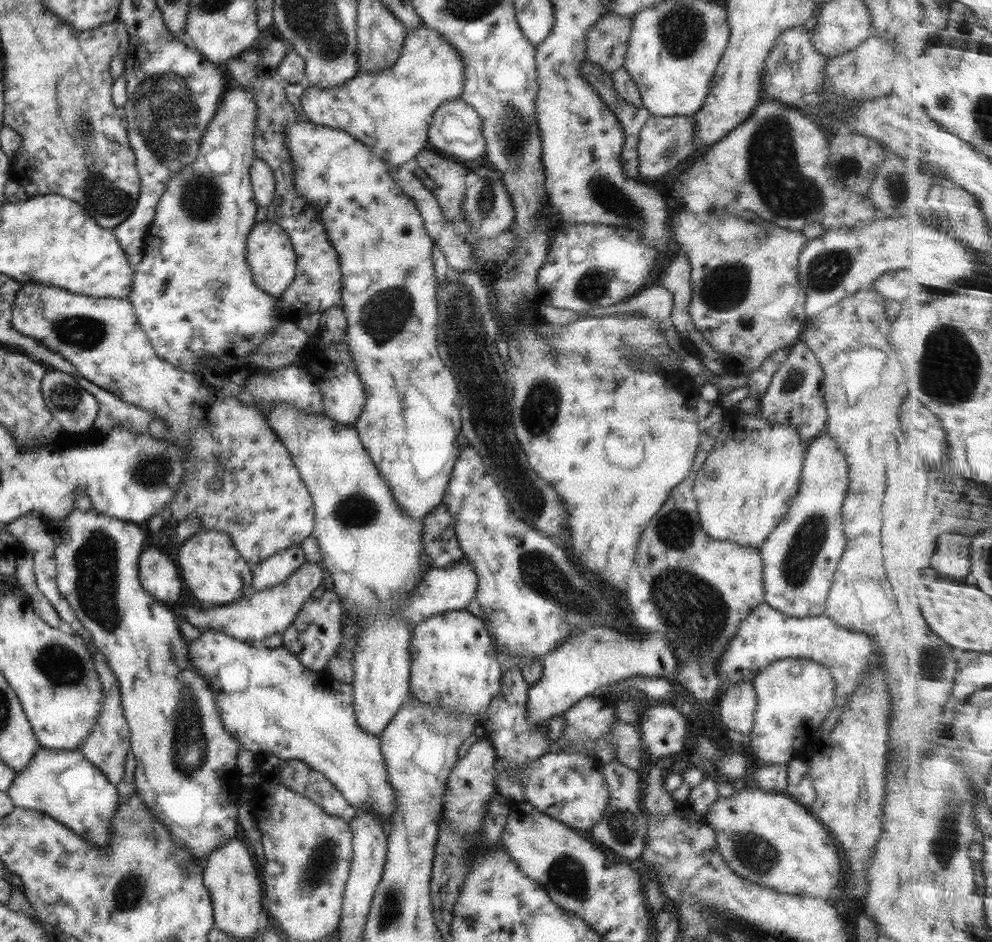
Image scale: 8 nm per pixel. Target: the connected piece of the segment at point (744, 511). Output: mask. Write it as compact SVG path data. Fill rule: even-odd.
M729 413L728 429L723 427L717 441L696 474L693 493L697 502L699 523L710 538L736 543L742 547L760 547L787 514L794 495L798 492L799 478L808 442L802 440L797 428L777 424L757 414Z

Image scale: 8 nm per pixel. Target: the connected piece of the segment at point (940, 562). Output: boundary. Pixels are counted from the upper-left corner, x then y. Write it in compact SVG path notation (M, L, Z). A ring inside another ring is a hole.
M954 532L944 533L931 559L932 572L947 579L964 581L973 574L973 537Z

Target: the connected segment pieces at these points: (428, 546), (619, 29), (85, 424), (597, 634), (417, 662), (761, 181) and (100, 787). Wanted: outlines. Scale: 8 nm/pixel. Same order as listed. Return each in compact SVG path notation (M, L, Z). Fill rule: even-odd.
M445 504L435 506L423 518L424 553L430 555L432 567L448 568L464 559L455 538L455 520Z
M608 12L588 29L585 36L586 58L606 73L614 73L624 66L631 16Z
M48 371L41 382L41 393L48 410L66 432L83 433L93 429L98 401L78 385L72 375Z
M592 625L574 633L539 660L543 660L544 669L540 680L530 686L527 712L529 721L542 728L547 728L553 716L564 714L596 689L612 686L632 676L662 677L674 682L679 667L674 649L661 634L650 633L640 638L608 626Z
M466 610L439 613L419 622L410 638L410 692L423 704L431 706L436 712L453 714L475 714L484 716L491 700L500 690L503 670L496 658L491 634L484 618L478 618Z
M763 98L746 120L699 155L699 161L691 167L694 176L690 178L690 172L681 174L678 184L686 184L690 192L708 196L708 200L716 206L716 194L724 192L724 188L738 188L738 196L732 196L734 200L738 198L738 206L732 206L734 210L754 210L754 214L760 216L762 221L766 220L790 230L801 231L809 222L819 222L825 231L860 228L877 218L880 214L872 206L872 202L864 196L854 194L854 191L847 189L836 179L829 169L829 162L830 149L826 135L812 116L802 110L788 108L786 104Z
M40 749L25 770L15 774L7 792L14 806L41 810L97 848L106 848L110 844L113 830L113 824L110 823L119 807L118 791L116 785L80 749Z

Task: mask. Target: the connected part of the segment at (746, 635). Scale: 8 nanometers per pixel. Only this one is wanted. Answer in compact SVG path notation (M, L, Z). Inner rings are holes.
M763 603L740 623L734 638L719 660L716 674L725 687L734 682L753 682L761 668L785 658L807 658L823 664L834 680L837 697L833 706L834 712L831 712L820 726L822 736L830 732L839 721L842 707L851 700L860 681L864 679L869 660L873 656L871 641L872 638L866 633L842 628L825 615L807 618L786 617L786 614L778 613L770 605Z

